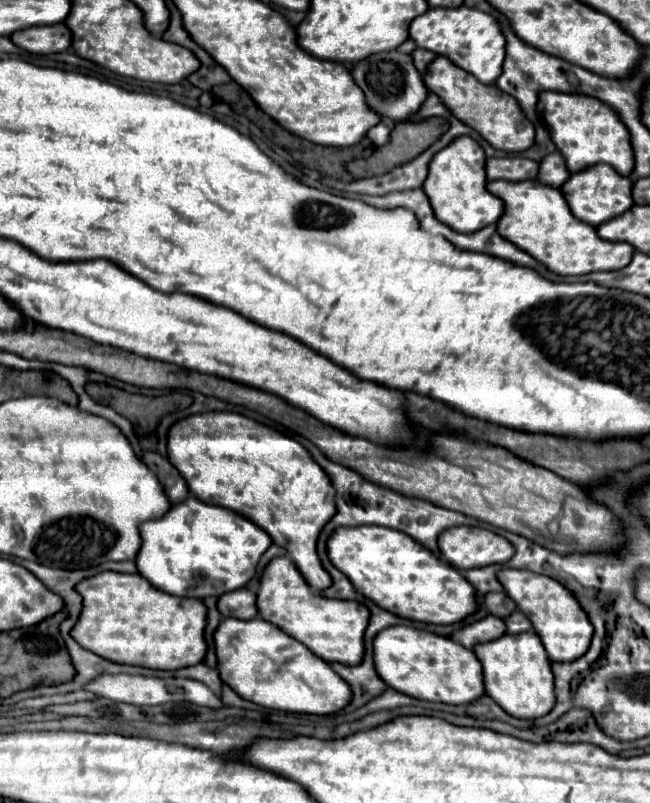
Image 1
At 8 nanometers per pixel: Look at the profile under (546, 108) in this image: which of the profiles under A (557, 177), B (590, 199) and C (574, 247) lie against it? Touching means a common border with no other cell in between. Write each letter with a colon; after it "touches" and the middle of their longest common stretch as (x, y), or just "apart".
A: touches (565, 161)
B: touches (603, 163)
C: apart

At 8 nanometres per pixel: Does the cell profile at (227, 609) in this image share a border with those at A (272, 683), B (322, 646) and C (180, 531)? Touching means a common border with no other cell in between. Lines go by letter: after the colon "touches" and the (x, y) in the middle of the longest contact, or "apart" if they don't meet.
A: touches (241, 619)
B: touches (256, 605)
C: touches (232, 591)

